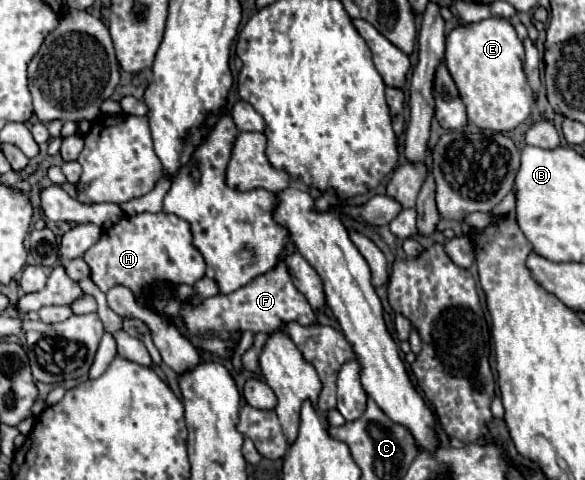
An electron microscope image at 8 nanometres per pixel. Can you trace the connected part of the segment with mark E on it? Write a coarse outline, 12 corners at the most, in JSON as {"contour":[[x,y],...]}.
{"contour":[[506,18],[454,26],[444,62],[478,128],[508,132],[534,96]]}

